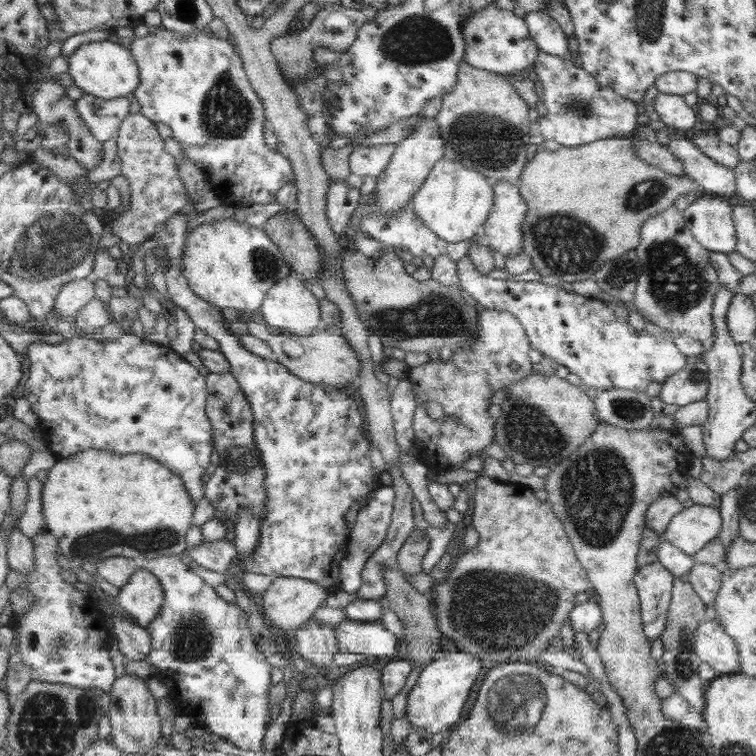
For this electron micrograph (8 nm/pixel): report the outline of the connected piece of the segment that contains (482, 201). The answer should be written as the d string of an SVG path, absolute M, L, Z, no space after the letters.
M445 156L435 164L412 203L423 222L435 234L449 242L470 240L479 234L491 211L494 192L478 169L467 168L462 161L449 160Z

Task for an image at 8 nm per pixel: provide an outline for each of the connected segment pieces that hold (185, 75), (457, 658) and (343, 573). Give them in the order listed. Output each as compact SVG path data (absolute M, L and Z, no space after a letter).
M161 28L156 33L136 38L129 47L141 71L141 84L133 94L140 110L153 123L163 122L169 126L185 155L205 170L211 186L226 203L240 207L277 202L281 188L296 182L291 159L283 152L271 150L265 142L263 126L269 124L265 104L255 92L232 40L216 37L205 30L181 34Z
M451 648L441 659L431 661L418 675L416 684L407 696L406 718L412 729L446 734L462 721L461 712L471 696L475 678L479 678L482 662L474 653Z
M385 483L384 486L379 488L374 496L369 500L369 504L358 511L356 521L351 530L351 540L349 540L349 552L347 556L341 561L339 570L339 577L341 577L341 589L353 596L359 594L362 580L362 569L367 559L373 555L373 553L379 549L379 547L385 542L388 535L388 527L390 523L390 506L393 502L394 492L389 483Z

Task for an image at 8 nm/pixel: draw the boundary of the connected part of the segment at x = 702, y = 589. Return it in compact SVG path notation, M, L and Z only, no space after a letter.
M694 562L687 573L689 584L705 606L713 605L720 587L720 572L713 565Z

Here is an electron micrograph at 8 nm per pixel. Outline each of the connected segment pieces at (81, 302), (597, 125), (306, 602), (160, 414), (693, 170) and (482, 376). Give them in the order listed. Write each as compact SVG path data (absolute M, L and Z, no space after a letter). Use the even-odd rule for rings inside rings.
M95 278L77 279L63 286L55 302L55 311L71 322L76 322L79 311L95 298Z
M539 50L531 69L543 89L545 114L535 120L536 133L543 141L553 141L560 147L579 147L609 137L627 136L638 125L637 108L632 100L599 84L595 77L574 66L566 56L553 56Z
M291 576L276 577L275 582L260 596L259 602L263 613L269 618L277 629L284 633L297 631L311 618L320 613L322 604L327 600L327 590L315 584L313 580L305 578L291 578Z
M125 334L115 340L91 340L91 338L86 338L82 335L69 341L63 341L60 344L51 344L47 340L35 341L30 346L27 356L31 361L31 372L25 384L23 397L29 402L33 413L40 419L39 429L44 441L47 443L47 448L63 459L90 449L99 449L100 451L109 451L122 455L143 453L163 463L167 468L173 470L175 474L181 476L195 504L201 498L206 497L206 492L205 490L203 491L203 486L201 486L201 480L203 480L207 468L211 466L211 458L213 458L213 452L216 449L214 426L207 415L209 389L203 374L193 364L189 364L185 358L172 351L171 346L158 346L149 342L147 338L139 338L135 334Z
M670 137L665 148L683 163L684 176L695 181L708 195L725 199L735 193L733 171L707 158L691 141Z
M479 311L479 336L468 346L453 352L446 362L436 360L412 368L409 381L418 408L414 417L415 442L421 462L438 470L462 468L465 460L479 456L481 450L493 444L492 418L487 414L489 396L530 374L532 363L527 352L531 349L522 324L505 311ZM427 402L441 406L446 414L453 414L456 422L433 420L425 408Z

